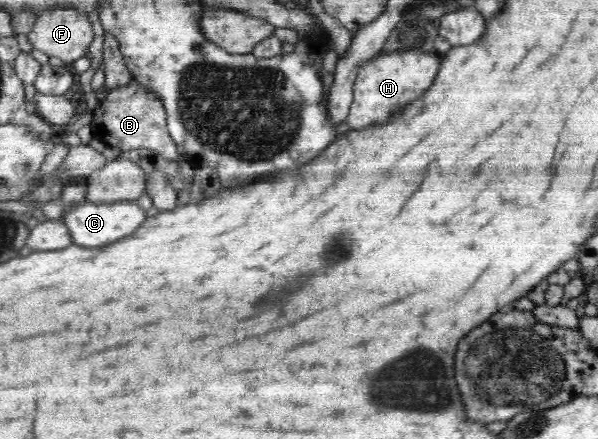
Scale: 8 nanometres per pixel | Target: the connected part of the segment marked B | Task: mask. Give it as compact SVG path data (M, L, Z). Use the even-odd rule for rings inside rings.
M134 79L130 85L120 89L108 89L106 98L92 111L91 128L93 137L109 147L119 147L122 152L130 149L150 149L163 155L166 160L176 161L179 146L168 133L166 108L158 96L152 95Z

